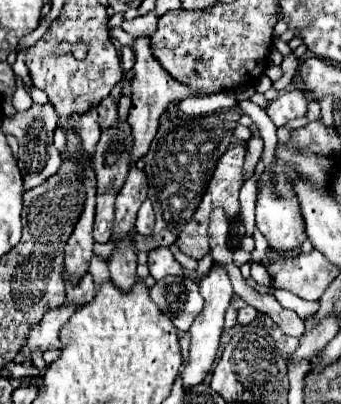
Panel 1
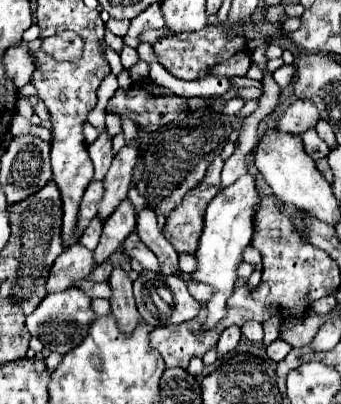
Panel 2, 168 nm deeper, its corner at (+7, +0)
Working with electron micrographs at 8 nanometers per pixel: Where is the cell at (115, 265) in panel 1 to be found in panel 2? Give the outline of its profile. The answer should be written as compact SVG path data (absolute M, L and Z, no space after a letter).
M114 267L110 279L108 279L108 285L112 289L112 299L110 299L110 305L112 305L112 313L118 321L118 325L124 329L124 331L132 331L140 319L140 313L134 305L134 297L132 297L132 281L128 279L128 273L120 267Z

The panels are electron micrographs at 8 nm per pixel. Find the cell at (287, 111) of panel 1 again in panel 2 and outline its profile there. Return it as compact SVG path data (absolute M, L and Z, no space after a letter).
M298 99L296 103L288 105L282 111L276 129L284 131L284 133L302 133L302 131L314 127L316 121L318 121L316 105L310 99Z

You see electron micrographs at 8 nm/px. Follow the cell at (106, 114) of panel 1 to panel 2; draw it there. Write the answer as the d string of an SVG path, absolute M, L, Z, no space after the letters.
M102 129L98 139L88 145L88 153L90 153L90 159L94 163L94 179L104 179L110 163L112 163L112 141L108 139L108 131Z

